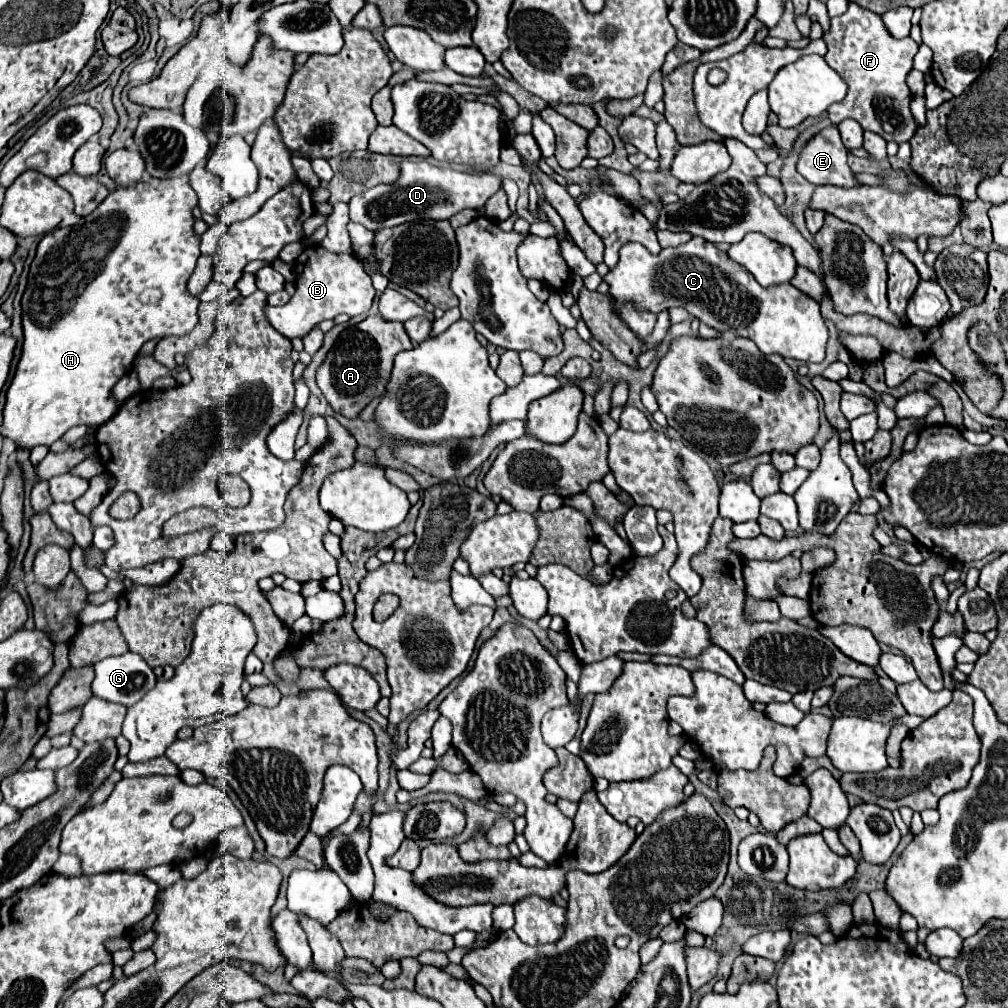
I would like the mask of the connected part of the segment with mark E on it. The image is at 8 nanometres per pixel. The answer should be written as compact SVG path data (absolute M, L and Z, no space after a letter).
M835 126L823 128L805 142L799 154L797 172L815 186L835 184L851 188L857 184L847 166L847 148L843 146Z

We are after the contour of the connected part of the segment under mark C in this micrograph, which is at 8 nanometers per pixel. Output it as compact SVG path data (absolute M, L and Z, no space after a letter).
M691 238L683 246L665 248L657 256L649 254L641 244L625 244L619 264L603 280L609 282L609 294L619 304L631 300L655 314L663 308L683 306L691 316L719 332L735 332L753 340L763 354L777 352L783 358L801 362L823 362L825 358L829 330L813 298L801 294L791 284L763 288L727 252L703 238Z

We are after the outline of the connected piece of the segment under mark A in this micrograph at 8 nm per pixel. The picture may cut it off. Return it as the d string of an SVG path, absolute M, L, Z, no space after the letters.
M367 316L357 326L349 326L339 334L337 342L317 370L317 386L335 412L345 418L357 418L373 398L385 394L395 354L411 348L413 344L401 322L389 322L381 316Z

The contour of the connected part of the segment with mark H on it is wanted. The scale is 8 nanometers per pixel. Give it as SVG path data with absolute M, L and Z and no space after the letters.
M149 178L149 182L139 182L137 186L123 186L115 188L109 192L105 202L93 210L93 214L81 218L75 226L69 228L57 228L55 232L49 232L41 238L37 246L37 254L29 266L29 280L27 288L21 298L21 308L23 308L23 348L21 348L21 358L15 370L15 376L11 380L11 386L7 390L7 404L3 410L3 428L1 434L15 440L17 446L23 446L31 450L37 444L51 446L55 440L59 440L69 428L77 424L87 424L87 426L101 426L107 422L115 412L117 404L111 400L111 390L113 386L133 368L135 356L139 354L141 346L153 338L167 338L167 336L185 336L189 334L195 324L197 324L197 306L199 300L193 298L187 292L187 280L193 274L195 262L201 256L199 252L199 236L195 234L195 216L193 208L197 206L197 194L189 186L189 178Z

